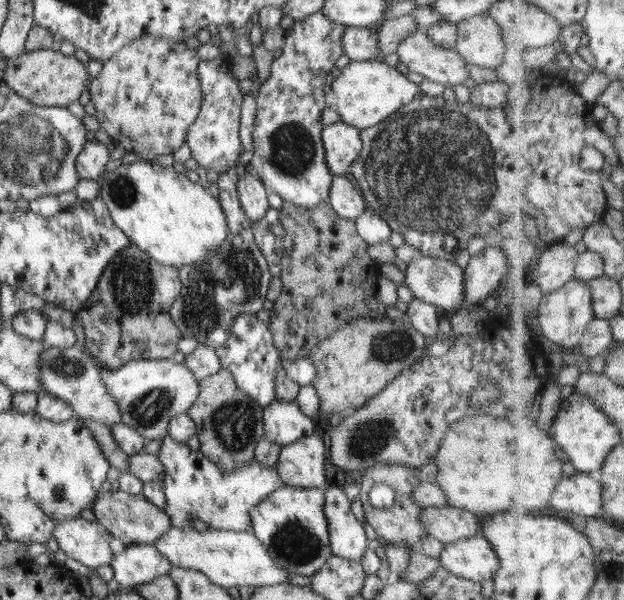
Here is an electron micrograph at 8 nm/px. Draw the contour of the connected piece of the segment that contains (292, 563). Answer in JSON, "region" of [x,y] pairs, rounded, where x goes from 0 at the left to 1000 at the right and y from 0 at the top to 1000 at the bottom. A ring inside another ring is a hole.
{"region":[[[452,810],[402,848],[402,883],[463,960],[510,953],[532,928],[527,883],[519,858],[519,813]]]}

